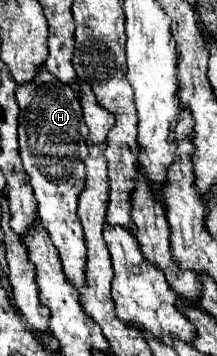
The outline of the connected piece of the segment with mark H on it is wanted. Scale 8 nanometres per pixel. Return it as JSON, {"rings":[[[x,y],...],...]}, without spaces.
{"rings":[[[45,67],[37,71],[37,77],[29,81],[29,85],[21,85],[17,89],[17,103],[19,103],[19,153],[23,167],[29,175],[35,199],[39,203],[39,219],[47,229],[51,243],[57,247],[63,273],[73,287],[85,287],[85,241],[83,229],[77,217],[77,197],[85,187],[85,165],[83,159],[87,157],[87,125],[83,121],[83,111],[79,99],[75,97],[73,89],[61,81],[57,81]]]}

